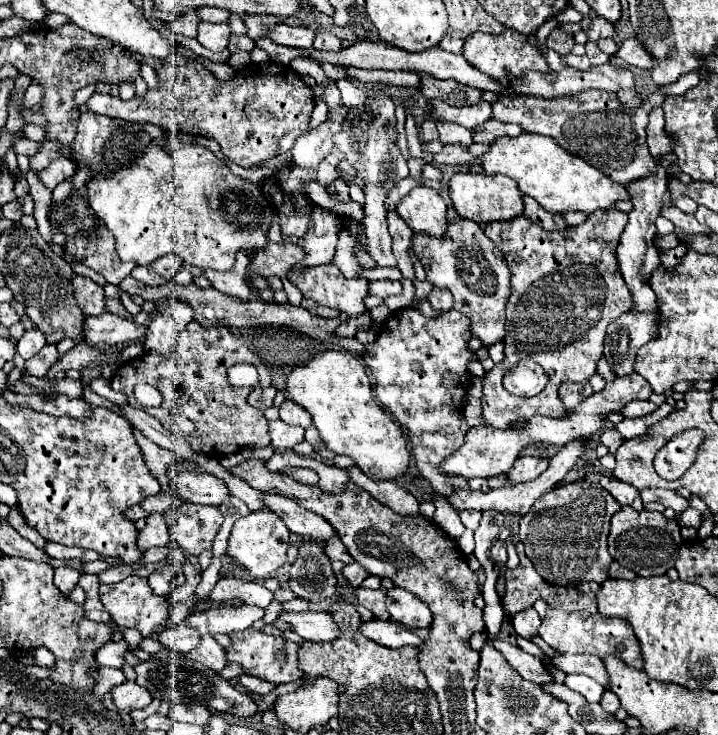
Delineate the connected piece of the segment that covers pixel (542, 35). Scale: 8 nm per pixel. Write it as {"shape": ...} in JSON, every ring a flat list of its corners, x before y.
{"shape":[[547,20,545,24,541,24,541,28,537,28,535,32,531,32,537,40,537,46,529,44,529,36,515,32,513,28,505,28,501,34,487,34,487,32,473,32,471,36,467,36,465,40,465,48,463,48,463,56,469,64,473,64,477,70,489,74,493,80,497,80,501,86,509,88,509,74,511,76,523,76,527,70,537,70,537,72,553,72,547,64,545,58,545,50,547,50,547,38,549,34,555,30,557,22,555,20]]}

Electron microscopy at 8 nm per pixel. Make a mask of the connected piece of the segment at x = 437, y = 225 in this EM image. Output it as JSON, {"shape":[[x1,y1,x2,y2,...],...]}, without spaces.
{"shape":[[417,186,405,200,397,204,397,214,413,228,431,236,443,236,447,228,447,206,443,198,429,186]]}

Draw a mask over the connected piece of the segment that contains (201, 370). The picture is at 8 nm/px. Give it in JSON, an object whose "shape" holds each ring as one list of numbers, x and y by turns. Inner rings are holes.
{"shape":[[191,322,181,332,181,338,169,358,147,352,141,358,127,360,115,370,109,384,113,390,123,392,129,404,137,404,137,400,133,398,135,384,145,382,155,386,161,392,163,402,159,408,153,408,153,416,163,424,163,428,181,434,173,426,169,406,185,408,185,416,195,424,195,430,183,438,189,442,193,452,223,458,243,448,261,448,271,444,265,414,247,402,247,396,253,388,237,388,227,380,227,370,237,362,255,364,259,370,259,386,271,386,269,370,263,366,259,356,255,356,237,336,233,336,229,328,203,328,197,322]]}

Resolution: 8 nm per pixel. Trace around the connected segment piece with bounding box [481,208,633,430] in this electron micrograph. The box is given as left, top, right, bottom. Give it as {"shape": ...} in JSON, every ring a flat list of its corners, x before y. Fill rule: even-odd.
{"shape":[[609,208,609,210,591,212,583,224,569,226,561,232,545,232,543,228,537,228,537,224,533,224,525,216,487,224,485,234,497,244,497,248,509,260,509,268,513,276,511,276,511,296,507,302,505,340,503,340,505,360,483,376,481,418,485,426,505,430,509,428,509,422,517,418,531,418,535,414,561,416,565,408,557,398,557,386,563,380,581,382,595,374,597,362,603,356,603,340,605,340,607,326,613,320,617,320,621,314,629,312,629,304,633,304,629,300,629,290,625,288,625,282,621,280,621,272,617,268,617,256,615,256,615,248,619,244,619,236,625,228,625,222,627,222,625,212],[525,358,533,358,549,374,549,384,535,398,513,396,503,388,503,376,507,372,507,366,515,366,517,362]]}

